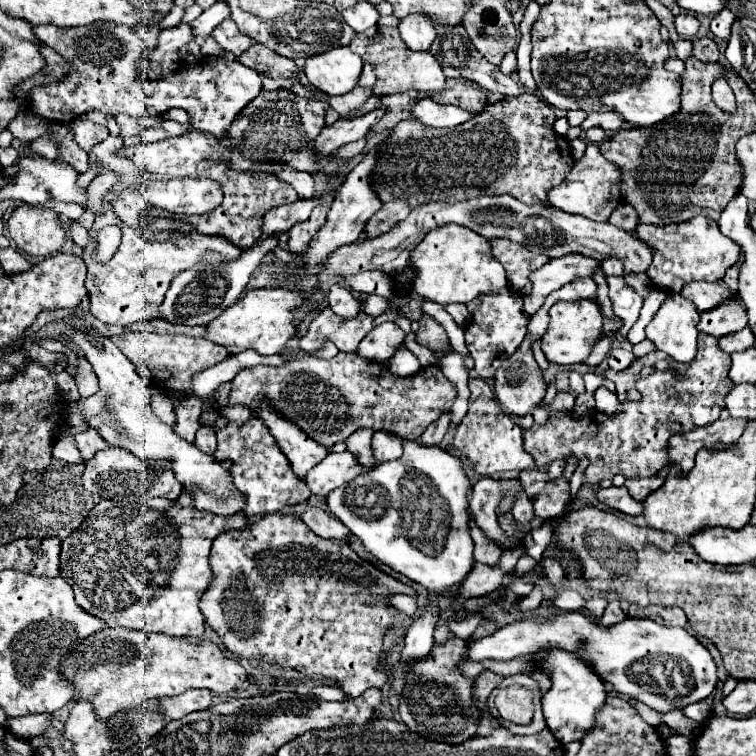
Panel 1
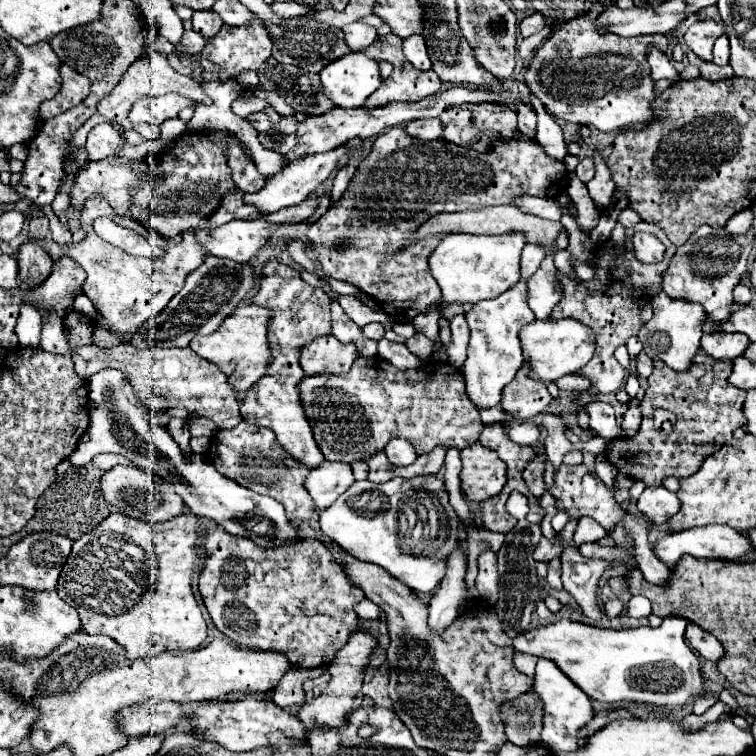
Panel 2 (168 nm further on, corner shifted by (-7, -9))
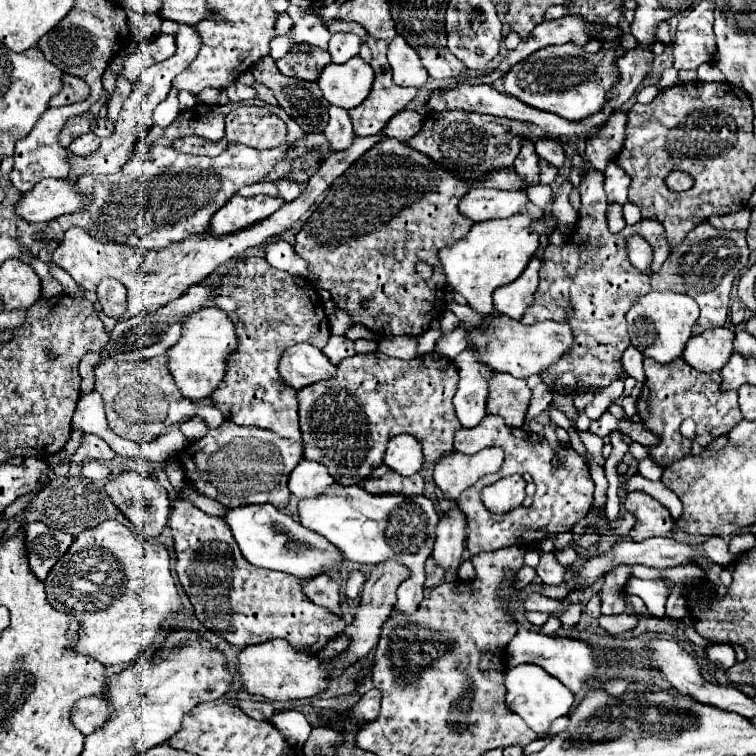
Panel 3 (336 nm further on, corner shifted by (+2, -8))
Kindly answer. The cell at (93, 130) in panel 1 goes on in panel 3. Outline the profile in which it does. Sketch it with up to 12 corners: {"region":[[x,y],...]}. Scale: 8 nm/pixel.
{"region":[[79,135],[69,147],[75,155],[99,149],[99,137]]}

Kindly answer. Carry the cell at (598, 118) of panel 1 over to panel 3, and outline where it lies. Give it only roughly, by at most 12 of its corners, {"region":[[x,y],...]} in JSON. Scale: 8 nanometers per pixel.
{"region":[[554,139],[534,143],[541,161],[560,168],[565,161],[563,147]]}

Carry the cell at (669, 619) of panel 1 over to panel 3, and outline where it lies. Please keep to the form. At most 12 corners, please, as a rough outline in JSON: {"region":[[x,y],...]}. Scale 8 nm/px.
{"region":[[709,645],[707,661],[729,669],[735,665],[731,645]]}

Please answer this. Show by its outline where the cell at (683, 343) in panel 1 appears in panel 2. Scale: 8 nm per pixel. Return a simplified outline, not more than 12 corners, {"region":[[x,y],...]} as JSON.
{"region":[[652,298],[654,318],[638,338],[676,372],[700,348],[704,308]]}

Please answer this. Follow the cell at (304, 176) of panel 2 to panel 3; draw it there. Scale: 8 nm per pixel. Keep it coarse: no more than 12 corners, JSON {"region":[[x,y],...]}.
{"region":[[235,195],[215,213],[207,233],[227,233],[267,219],[283,199]]}

